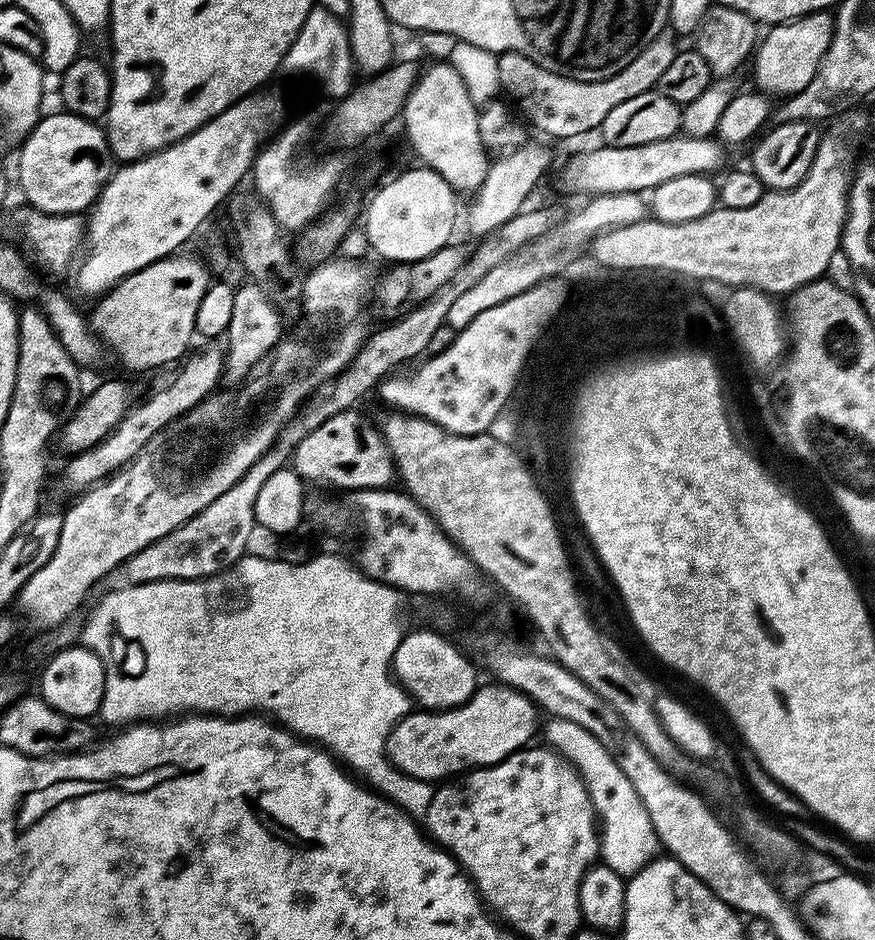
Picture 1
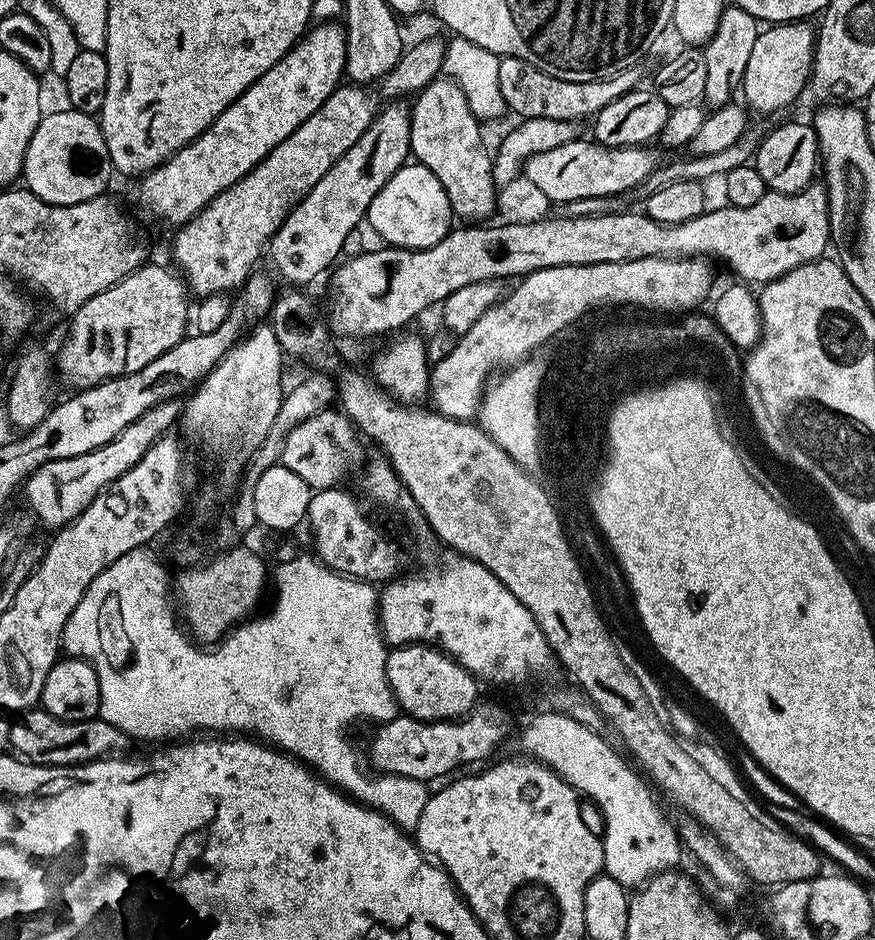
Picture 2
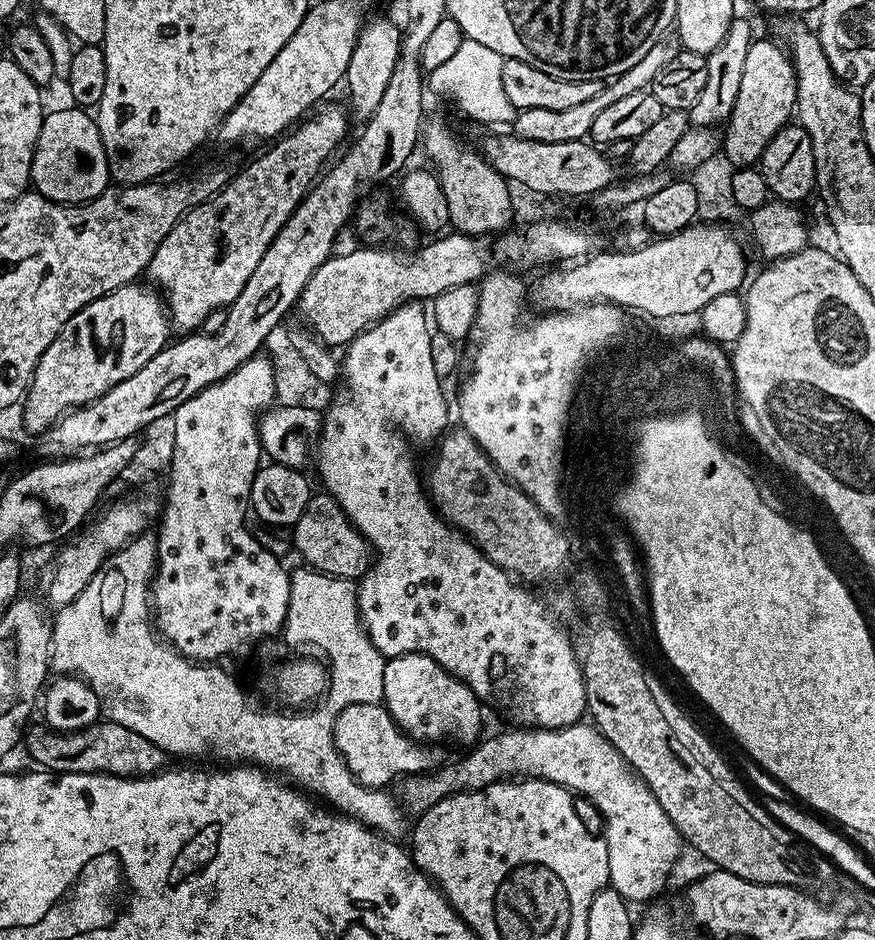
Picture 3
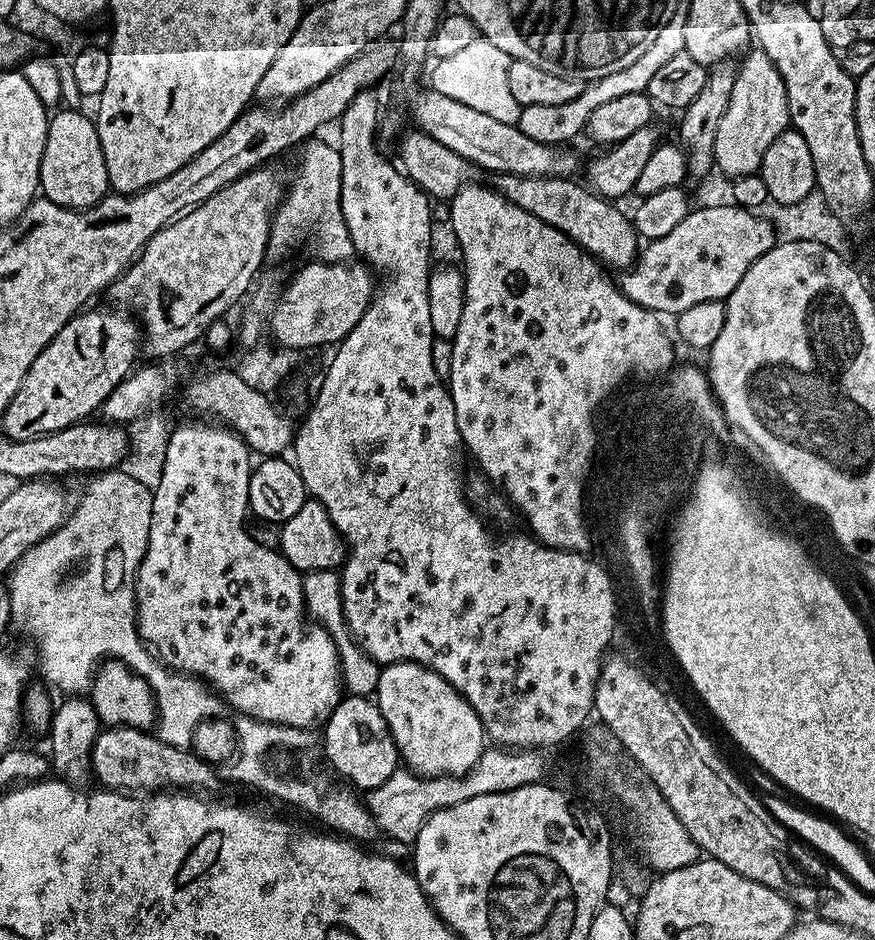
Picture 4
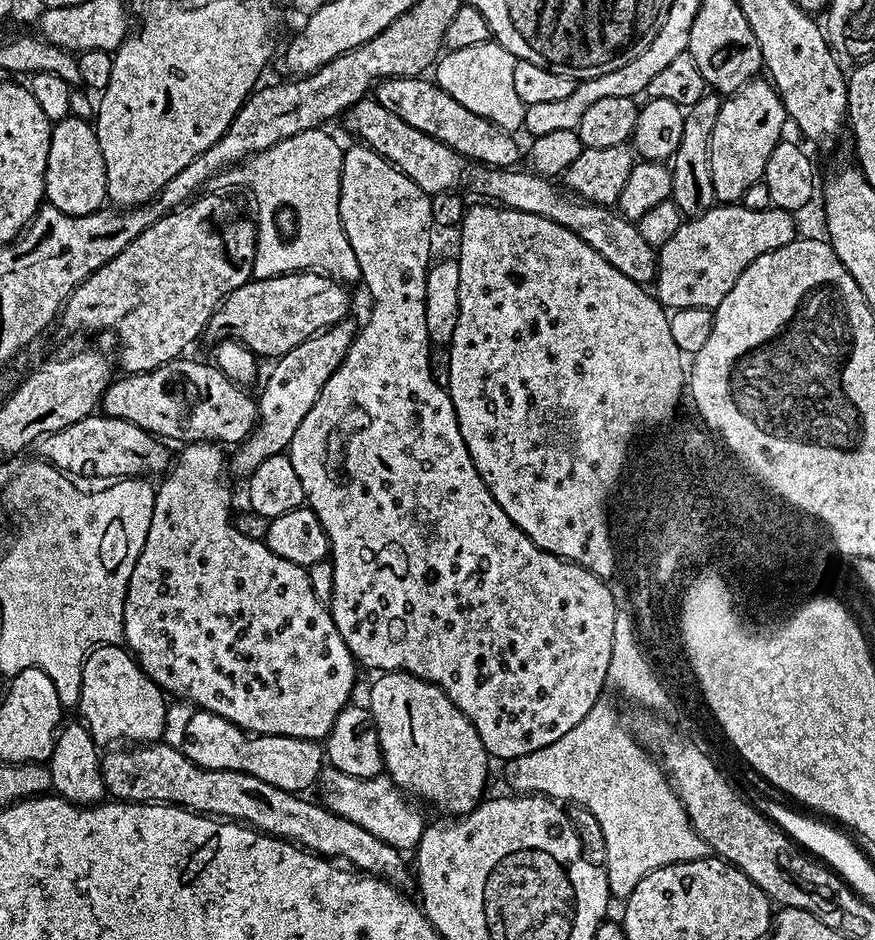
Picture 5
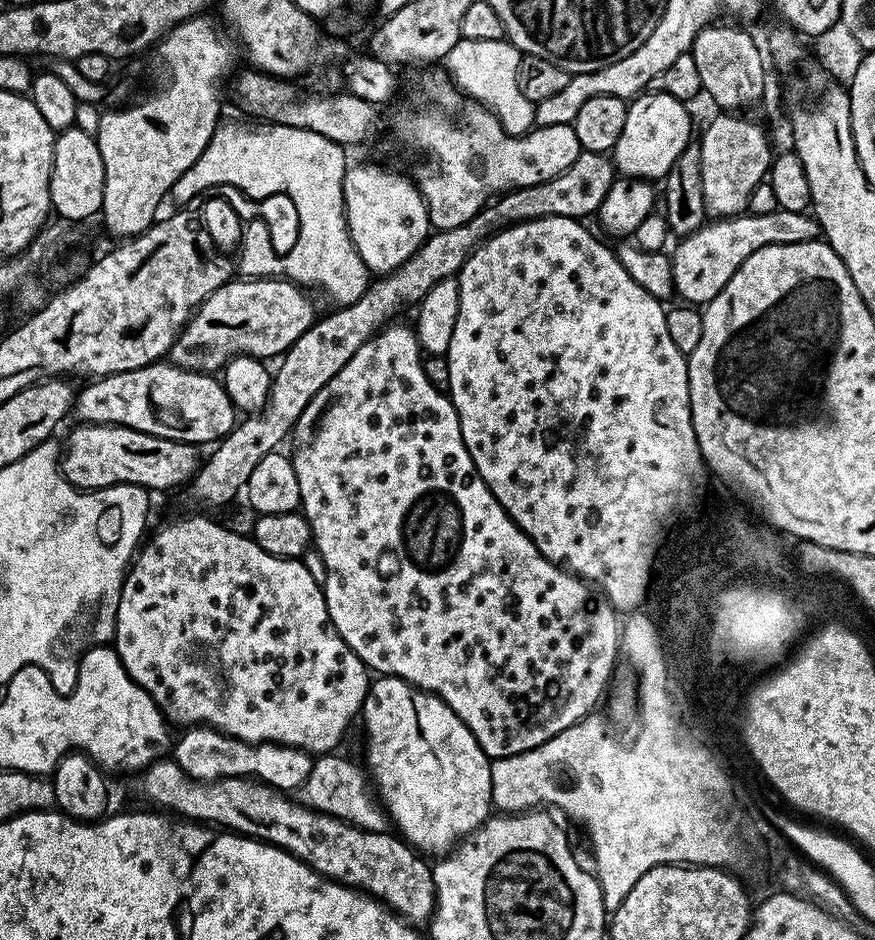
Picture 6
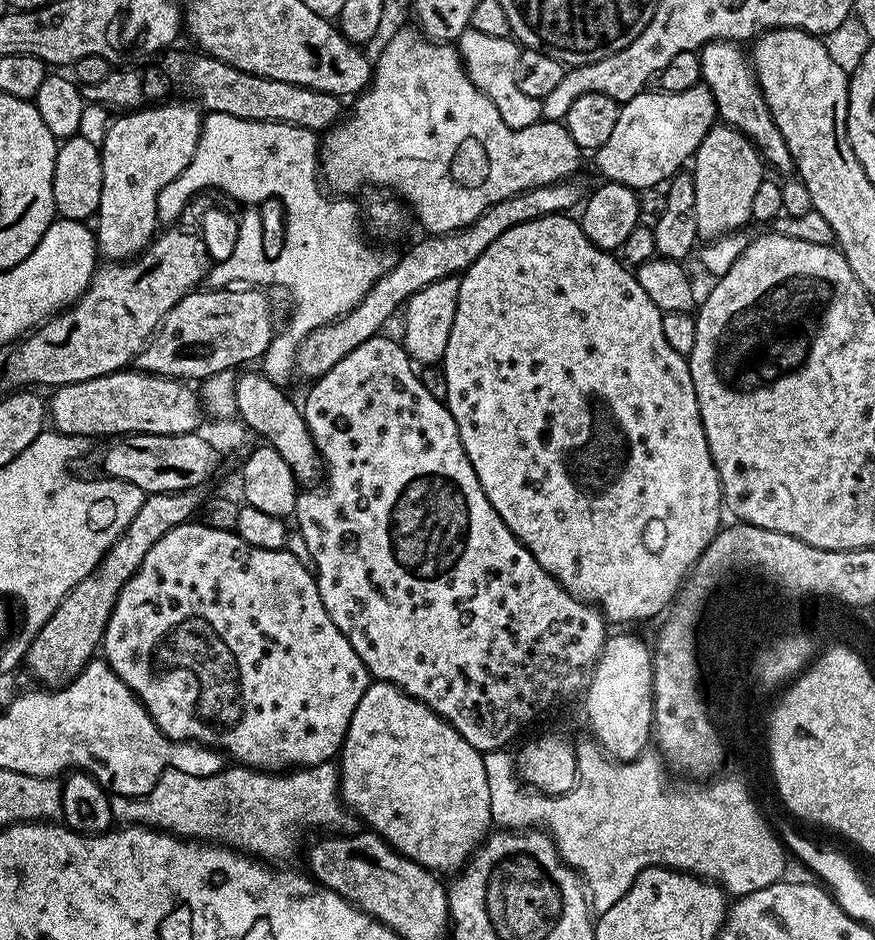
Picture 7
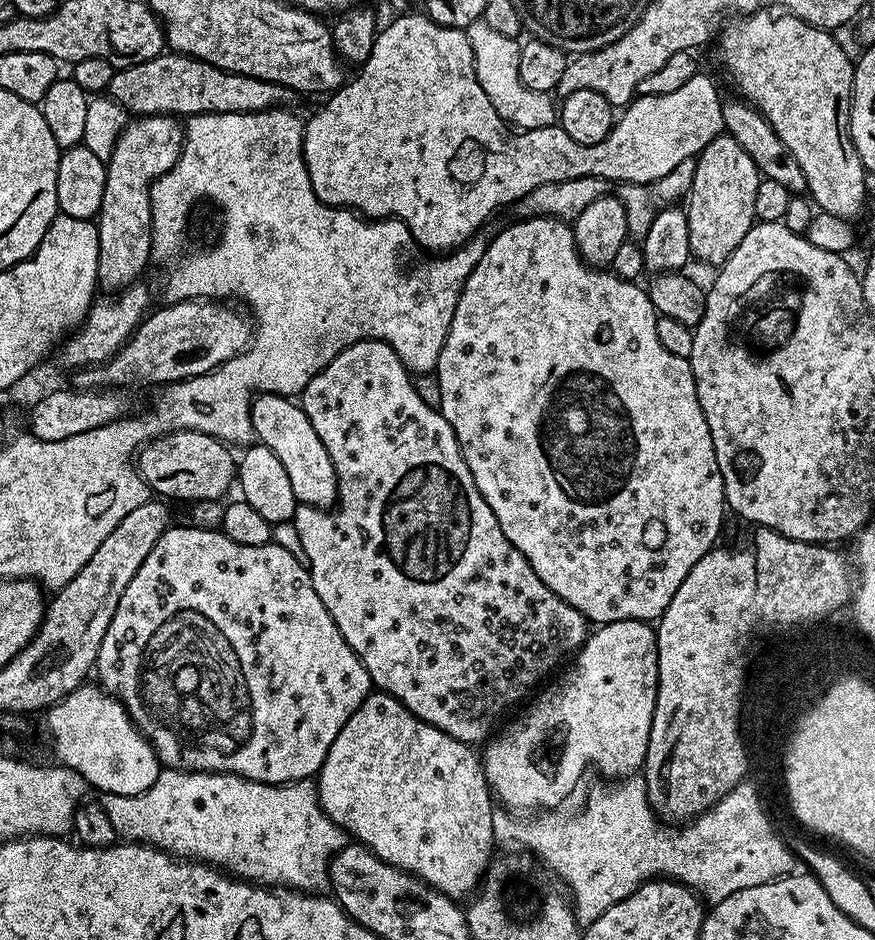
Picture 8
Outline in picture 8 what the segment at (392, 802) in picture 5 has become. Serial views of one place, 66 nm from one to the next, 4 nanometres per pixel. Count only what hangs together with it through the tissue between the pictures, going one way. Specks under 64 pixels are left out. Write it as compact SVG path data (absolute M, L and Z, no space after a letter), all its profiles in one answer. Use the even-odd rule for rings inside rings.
M164 768L158 774L154 786L150 786L150 790L133 796L107 794L103 797L102 806L114 826L117 837L123 838L125 841L151 844L152 847L160 849L161 852L167 852L177 858L210 864L213 868L223 870L229 877L239 878L244 882L251 882L261 886L280 886L276 884L285 884L283 886L285 889L305 894L316 894L329 887L328 863L332 861L332 857L337 852L343 850L345 844L349 843L350 840L348 833L339 824L335 824L325 814L324 809L321 808L317 785L311 779L298 780L294 784L259 784L241 776L231 776L229 772L186 772L174 768Z

